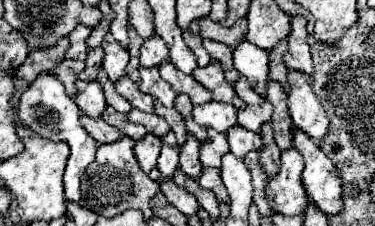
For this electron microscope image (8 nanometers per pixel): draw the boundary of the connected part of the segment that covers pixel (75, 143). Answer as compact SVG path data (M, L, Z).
M40 72L36 80L28 84L28 88L20 94L18 98L18 108L16 108L18 120L28 126L32 132L40 134L46 140L52 142L66 142L70 146L70 158L64 170L64 192L68 200L80 202L80 178L90 162L94 162L96 146L98 142L90 138L86 130L82 130L80 124L80 108L74 104L74 100L64 92L64 86L52 72Z

